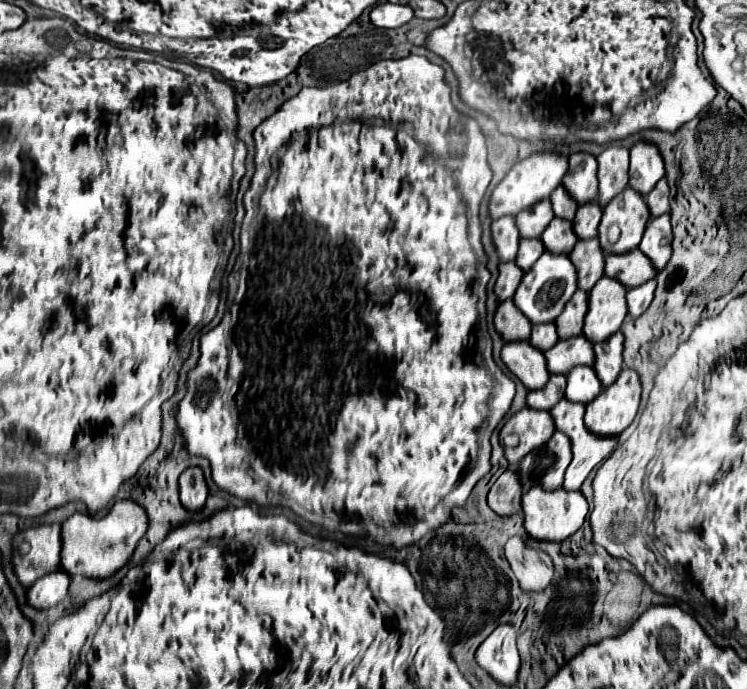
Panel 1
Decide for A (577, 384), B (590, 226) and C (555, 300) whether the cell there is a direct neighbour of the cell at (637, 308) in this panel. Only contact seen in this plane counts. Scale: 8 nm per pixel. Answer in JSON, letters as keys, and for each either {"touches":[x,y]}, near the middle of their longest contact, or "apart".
{"A":"apart","B":"apart","C":"apart"}

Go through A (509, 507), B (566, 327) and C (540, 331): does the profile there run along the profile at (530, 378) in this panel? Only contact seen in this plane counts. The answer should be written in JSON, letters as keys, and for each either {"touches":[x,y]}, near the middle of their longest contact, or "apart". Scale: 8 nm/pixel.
{"A":"apart","B":"apart","C":{"touches":[535,347]}}

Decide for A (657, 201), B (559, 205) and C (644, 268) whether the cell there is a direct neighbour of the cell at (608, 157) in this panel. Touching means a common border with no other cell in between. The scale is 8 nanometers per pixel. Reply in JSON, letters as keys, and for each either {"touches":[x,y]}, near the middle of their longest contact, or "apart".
{"A":"apart","B":"apart","C":"apart"}

